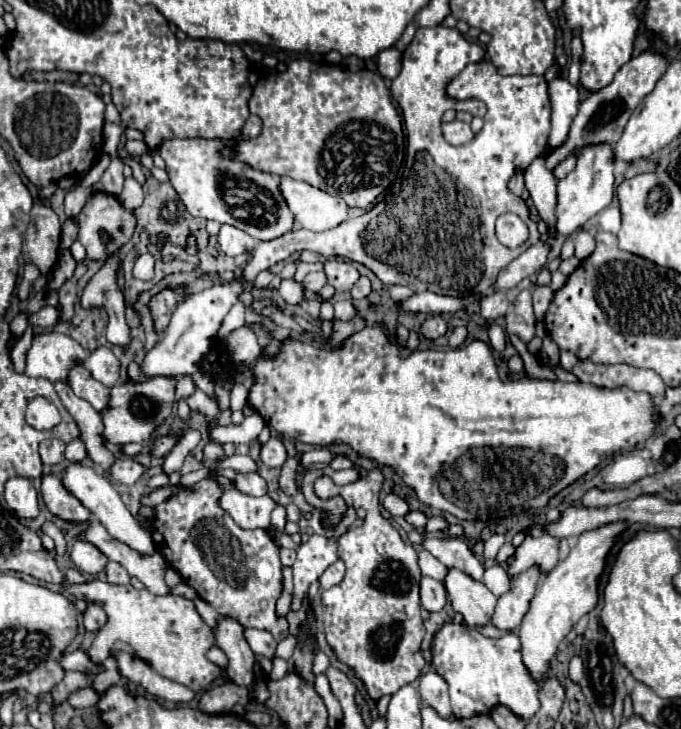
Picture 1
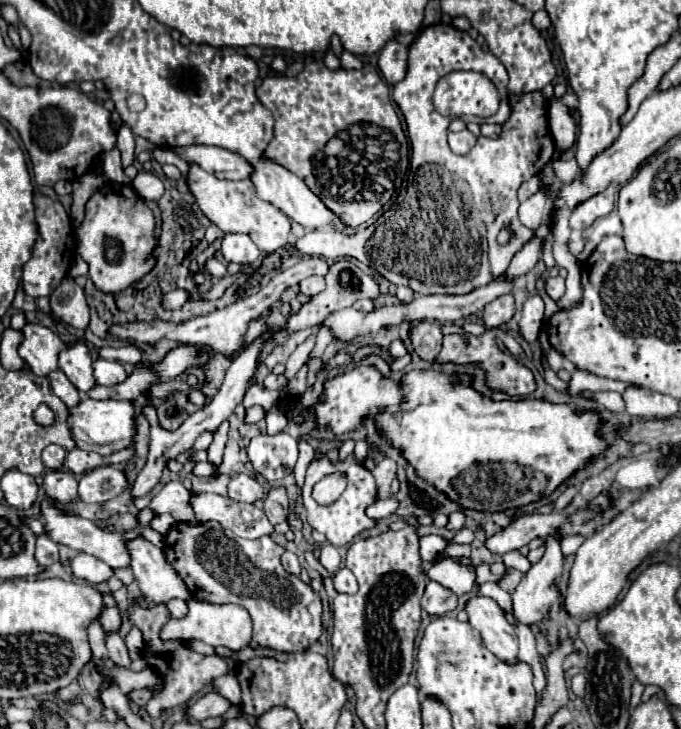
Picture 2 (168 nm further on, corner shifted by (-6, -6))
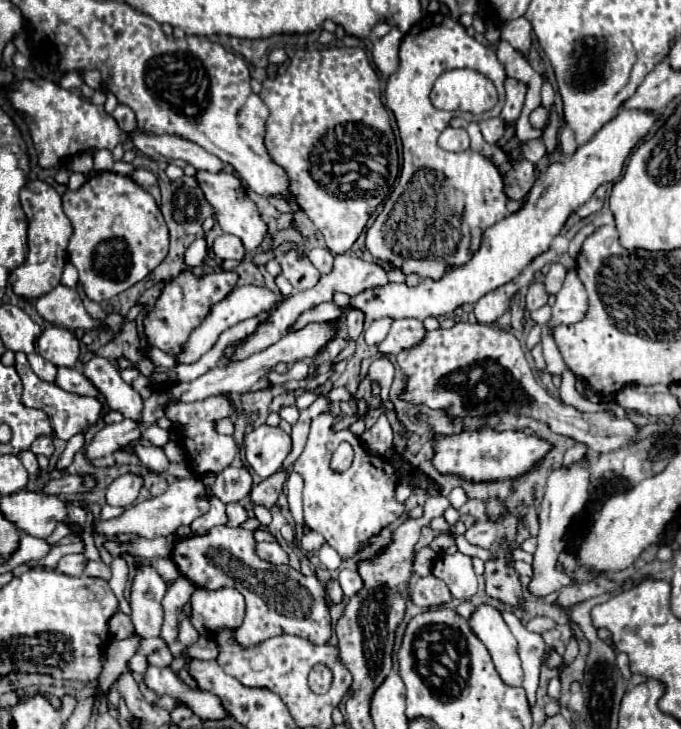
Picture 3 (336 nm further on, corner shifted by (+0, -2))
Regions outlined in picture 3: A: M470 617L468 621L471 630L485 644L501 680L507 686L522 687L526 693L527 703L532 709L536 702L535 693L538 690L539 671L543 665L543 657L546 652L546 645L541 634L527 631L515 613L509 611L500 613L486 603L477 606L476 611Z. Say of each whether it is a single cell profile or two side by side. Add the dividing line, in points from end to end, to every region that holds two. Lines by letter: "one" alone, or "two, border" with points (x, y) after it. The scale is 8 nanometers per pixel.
A: two, border (502, 613), (502, 619), (517, 644), (517, 655), (523, 670), (522, 686)

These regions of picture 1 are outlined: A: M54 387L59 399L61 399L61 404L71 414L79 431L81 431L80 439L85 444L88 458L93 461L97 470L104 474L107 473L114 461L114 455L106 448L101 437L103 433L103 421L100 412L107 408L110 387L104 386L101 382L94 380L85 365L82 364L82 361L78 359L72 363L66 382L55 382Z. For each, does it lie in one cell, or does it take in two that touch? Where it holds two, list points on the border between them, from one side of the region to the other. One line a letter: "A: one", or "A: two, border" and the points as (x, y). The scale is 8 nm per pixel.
A: two, border (66, 381), (74, 393), (86, 399), (99, 412)

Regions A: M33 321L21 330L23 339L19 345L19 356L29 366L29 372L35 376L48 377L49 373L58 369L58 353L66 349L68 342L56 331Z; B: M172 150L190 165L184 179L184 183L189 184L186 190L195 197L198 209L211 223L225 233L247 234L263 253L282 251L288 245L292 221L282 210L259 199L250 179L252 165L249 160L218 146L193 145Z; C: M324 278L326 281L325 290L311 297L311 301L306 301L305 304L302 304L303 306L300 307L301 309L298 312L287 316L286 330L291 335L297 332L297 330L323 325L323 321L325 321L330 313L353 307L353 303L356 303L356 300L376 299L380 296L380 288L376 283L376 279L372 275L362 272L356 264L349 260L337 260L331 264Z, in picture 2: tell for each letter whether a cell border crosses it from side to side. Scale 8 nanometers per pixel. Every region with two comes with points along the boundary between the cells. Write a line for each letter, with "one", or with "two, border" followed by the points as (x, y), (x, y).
A: one
B: two, border (189, 164), (196, 163), (219, 178), (226, 178), (228, 180), (249, 178)
C: one

